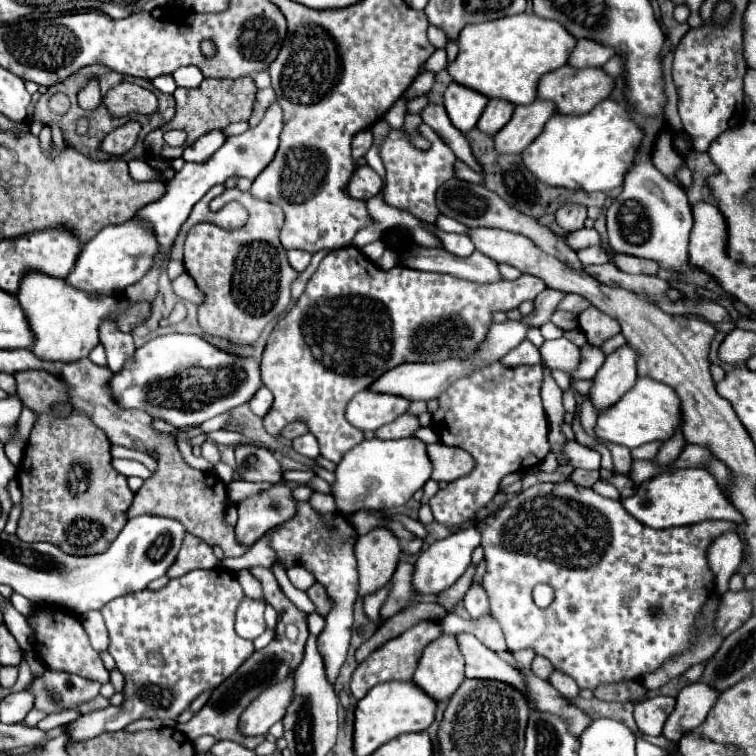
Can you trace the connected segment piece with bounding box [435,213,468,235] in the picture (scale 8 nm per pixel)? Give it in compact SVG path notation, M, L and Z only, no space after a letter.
M440 214L435 225L442 231L468 235L468 227L444 214Z

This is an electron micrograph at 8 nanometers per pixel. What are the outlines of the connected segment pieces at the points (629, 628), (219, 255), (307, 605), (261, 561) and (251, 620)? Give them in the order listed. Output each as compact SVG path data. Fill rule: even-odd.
M570 481L540 483L524 489L474 525L482 531L486 559L482 585L508 649L534 649L538 655L550 659L556 669L574 677L580 689L638 679L690 645L692 623L714 589L706 549L718 535L736 531L736 525L730 521L704 521L658 531L634 519L620 501L606 499ZM536 583L548 583L556 593L552 605L546 609L536 607L532 601Z
M226 189L210 201L210 211L220 211L230 201L238 201L248 209L248 223L236 231L226 231L214 223L194 225L184 241L184 267L206 295L206 303L198 307L202 331L234 343L254 343L266 323L288 307L290 283L298 273L290 267L286 249L278 239L284 223L282 209L274 203L254 199L250 193Z
M274 563L274 565L272 565L272 573L276 575L276 581L278 581L282 593L284 593L294 605L298 605L298 609L302 609L302 611L306 611L306 613L312 613L312 611L314 611L314 605L312 605L312 601L308 599L308 595L306 595L304 591L296 589L296 587L290 583L290 579L288 579L288 575L286 575L286 569L284 569L282 565Z
M260 541L260 543L254 543L246 555L236 559L224 559L222 565L230 571L240 571L250 567L270 567L274 561L276 561L274 551L270 551L270 547L264 541Z
M244 599L238 609L236 609L236 633L244 639L254 641L256 637L260 637L266 629L264 623L264 601L256 601L256 599Z

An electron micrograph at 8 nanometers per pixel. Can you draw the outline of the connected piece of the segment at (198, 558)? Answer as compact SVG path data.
M186 533L182 549L180 549L174 565L168 569L168 577L182 577L194 569L214 569L218 563L220 561L216 559L216 555L208 543Z

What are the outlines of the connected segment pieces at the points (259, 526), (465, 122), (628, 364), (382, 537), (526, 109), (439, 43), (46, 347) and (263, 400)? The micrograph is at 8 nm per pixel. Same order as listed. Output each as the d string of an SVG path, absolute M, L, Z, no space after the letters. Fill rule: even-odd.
M276 485L250 497L238 505L236 537L244 545L252 545L262 537L262 533L274 529L276 525L288 521L294 515L296 501L286 485Z
M450 83L444 91L444 109L452 125L462 133L468 133L478 123L486 103L488 97L460 83Z
M624 345L608 355L588 393L596 415L602 415L606 407L618 403L618 399L636 383L636 379L636 351L630 345Z
M378 527L368 535L362 535L356 543L356 559L358 559L358 595L364 599L374 591L382 589L390 579L398 565L400 545L394 535Z
M536 99L530 105L518 105L510 123L494 135L498 153L522 153L544 129L546 121L556 113L552 101Z
M430 27L428 29L428 39L430 39L430 43L436 47L436 49L446 49L446 37L444 37L444 33L440 31L440 29L436 29L436 27Z
M28 271L22 277L16 297L24 307L30 327L36 335L32 351L36 357L48 361L76 361L88 357L88 353L100 343L98 327L106 317L111 317L121 332L131 333L150 317L152 310L152 303L132 303L126 297L90 295L78 291L76 287L70 287L66 279L52 279L50 275L42 275L40 271Z
M260 387L258 393L250 399L248 405L250 405L252 413L262 419L262 417L270 411L270 407L272 407L272 393L270 393L266 387Z

